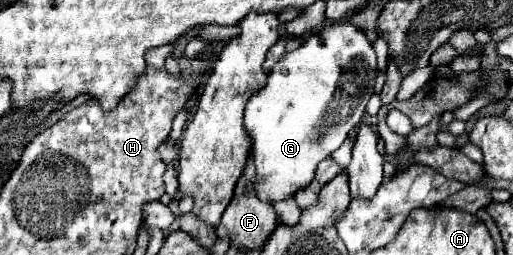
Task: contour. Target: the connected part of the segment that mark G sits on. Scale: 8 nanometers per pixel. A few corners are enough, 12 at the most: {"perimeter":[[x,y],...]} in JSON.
{"perimeter":[[351,22],[311,34],[245,106],[261,200],[313,180],[373,94]]}

